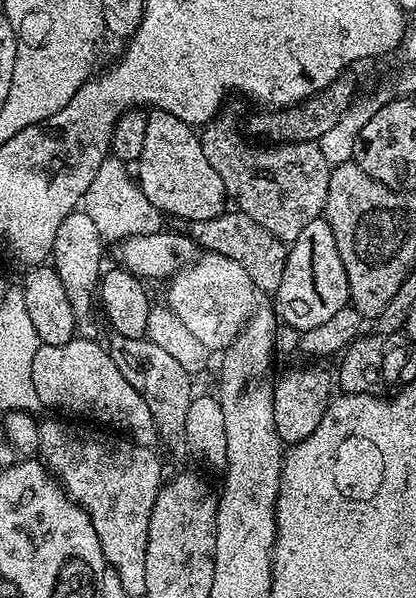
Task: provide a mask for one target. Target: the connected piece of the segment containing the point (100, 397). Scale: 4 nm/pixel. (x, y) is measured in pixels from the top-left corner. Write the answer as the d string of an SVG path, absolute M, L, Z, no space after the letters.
M78 336L62 345L41 344L31 363L31 379L38 402L54 409L57 412L54 414L68 415L73 419L84 419L101 427L124 431L131 435L135 444L148 449L153 449L158 444L155 419L151 419L147 403L143 403L139 391L135 391L135 387L123 379L119 367L115 367L115 359L111 359L104 344Z

